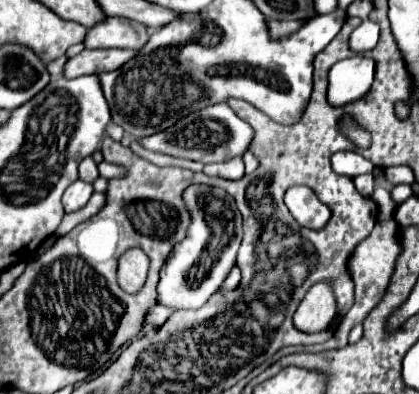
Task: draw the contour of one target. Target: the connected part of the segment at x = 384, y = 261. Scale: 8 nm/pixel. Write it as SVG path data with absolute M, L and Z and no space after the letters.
M387 219L387 221L379 221L373 228L373 233L353 251L351 255L351 277L355 281L355 305L353 309L341 319L341 323L337 325L333 337L323 343L323 345L311 345L309 351L315 351L315 353L321 353L321 351L329 351L329 349L339 349L339 347L345 347L349 341L349 331L359 325L361 321L365 321L365 317L373 311L373 307L383 299L387 287L389 287L389 279L395 271L395 263L399 259L399 253L401 253L401 237L399 237L399 225L395 219Z

